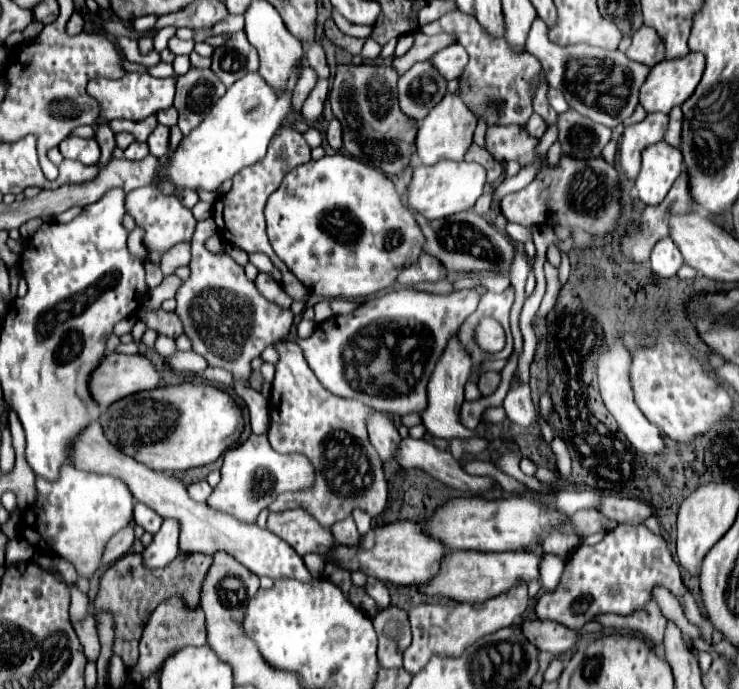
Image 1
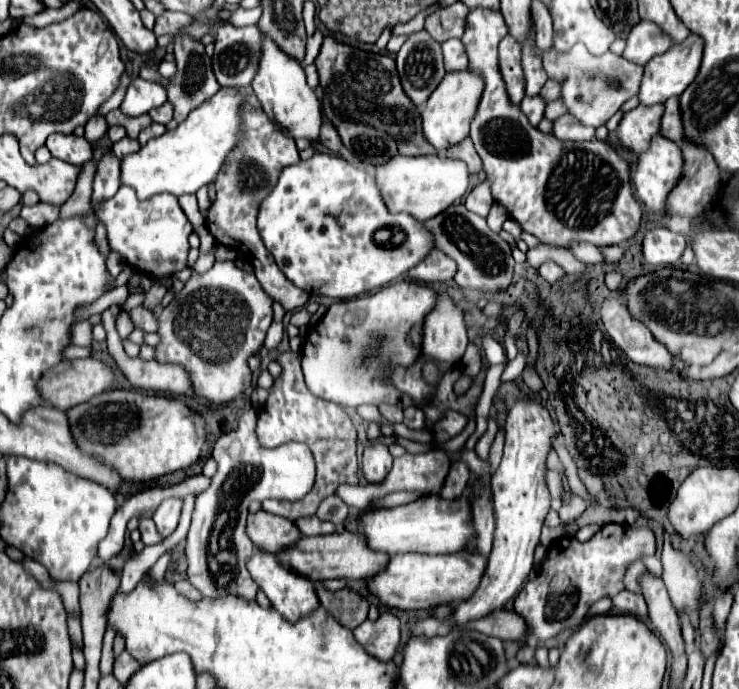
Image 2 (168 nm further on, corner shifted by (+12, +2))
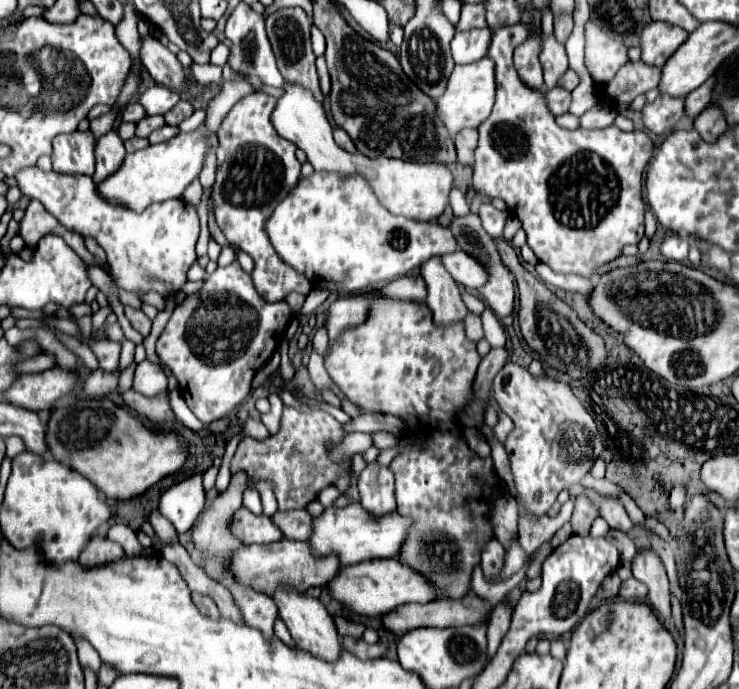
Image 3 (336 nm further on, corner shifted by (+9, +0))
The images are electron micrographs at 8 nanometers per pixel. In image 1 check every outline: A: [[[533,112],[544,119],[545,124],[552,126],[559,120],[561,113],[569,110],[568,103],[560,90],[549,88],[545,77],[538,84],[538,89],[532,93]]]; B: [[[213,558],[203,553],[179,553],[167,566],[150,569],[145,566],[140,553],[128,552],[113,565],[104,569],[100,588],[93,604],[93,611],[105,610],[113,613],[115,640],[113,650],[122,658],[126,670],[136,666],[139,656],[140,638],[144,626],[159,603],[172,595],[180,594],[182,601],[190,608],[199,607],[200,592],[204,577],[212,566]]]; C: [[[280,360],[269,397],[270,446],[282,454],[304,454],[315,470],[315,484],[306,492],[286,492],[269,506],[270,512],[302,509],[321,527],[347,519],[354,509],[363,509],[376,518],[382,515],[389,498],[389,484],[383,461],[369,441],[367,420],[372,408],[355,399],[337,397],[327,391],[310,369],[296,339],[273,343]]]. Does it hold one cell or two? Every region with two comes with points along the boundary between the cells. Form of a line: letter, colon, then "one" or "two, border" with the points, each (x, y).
A: two, border (549, 88), (546, 93), (547, 101), (558, 116)
B: one
C: one

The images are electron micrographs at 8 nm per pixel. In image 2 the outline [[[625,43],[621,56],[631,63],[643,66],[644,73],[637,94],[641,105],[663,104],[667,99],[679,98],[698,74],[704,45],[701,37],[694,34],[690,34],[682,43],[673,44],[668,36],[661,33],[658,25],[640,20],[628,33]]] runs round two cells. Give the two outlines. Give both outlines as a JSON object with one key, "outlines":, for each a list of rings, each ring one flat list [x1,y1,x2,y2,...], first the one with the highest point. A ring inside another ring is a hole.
{"outlines":[[[640,20,625,40,624,52,622,57,636,63,636,65,645,66,652,57,665,53,671,47,672,40,661,33,660,27,652,22]],[[690,34,682,43,672,44,665,53,652,57,643,66,644,73,637,94,639,104,652,106,663,104,667,99,679,98,679,95,684,93,684,90,688,88,688,85,694,81,698,74,703,48,701,37]]]}

